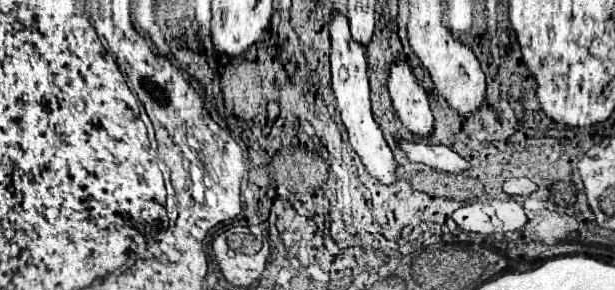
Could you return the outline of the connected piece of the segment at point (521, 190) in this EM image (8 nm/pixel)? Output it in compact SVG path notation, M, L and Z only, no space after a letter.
M514 177L514 179L508 179L504 183L504 193L508 193L510 197L528 197L536 191L538 187L526 179L526 177Z

